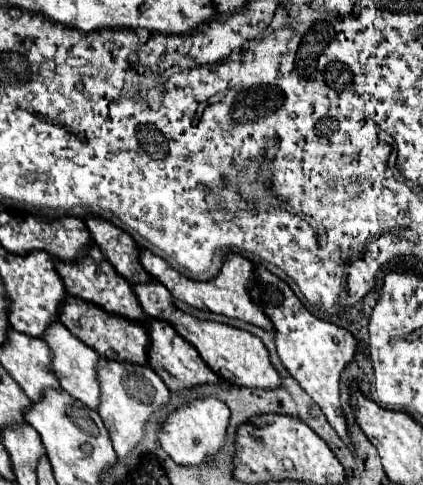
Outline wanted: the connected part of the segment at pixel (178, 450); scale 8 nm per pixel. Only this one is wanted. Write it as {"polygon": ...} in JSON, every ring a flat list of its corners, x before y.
{"polygon":[[216,397,196,399,180,407,178,411,174,411,164,421,162,431,160,431,160,445,178,465,190,467,190,465,212,463,214,457,224,447,226,433,228,433,228,421,230,421,230,409,222,401,218,401]]}

